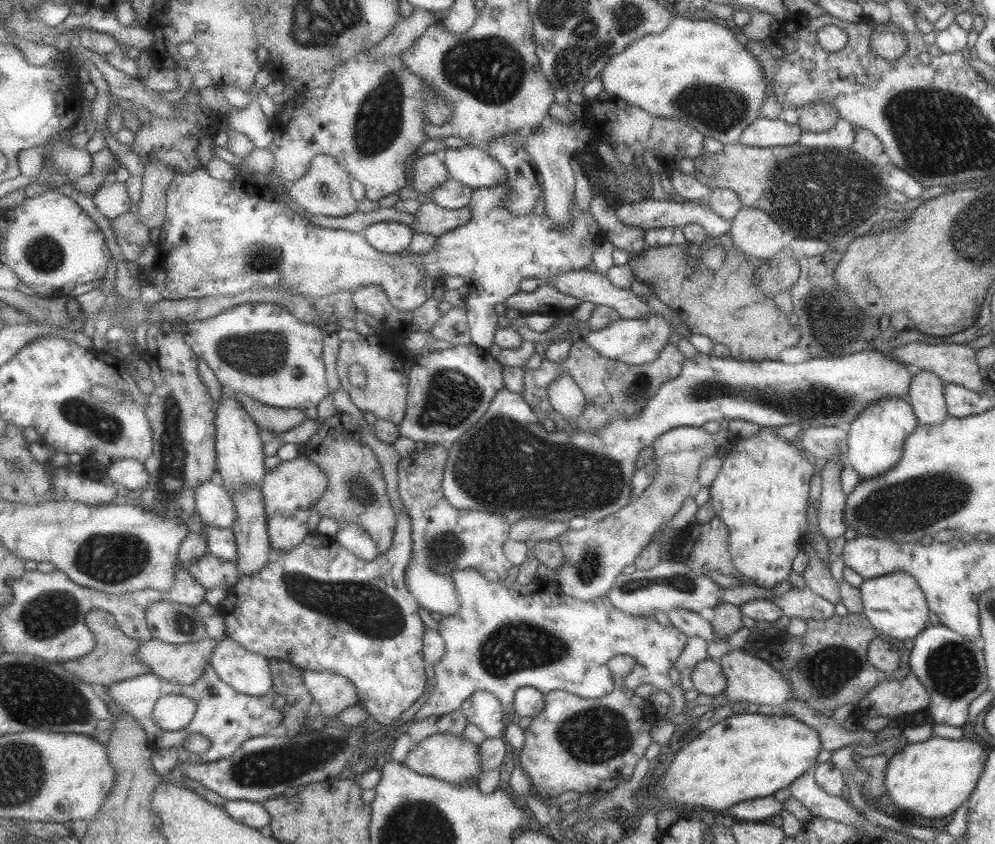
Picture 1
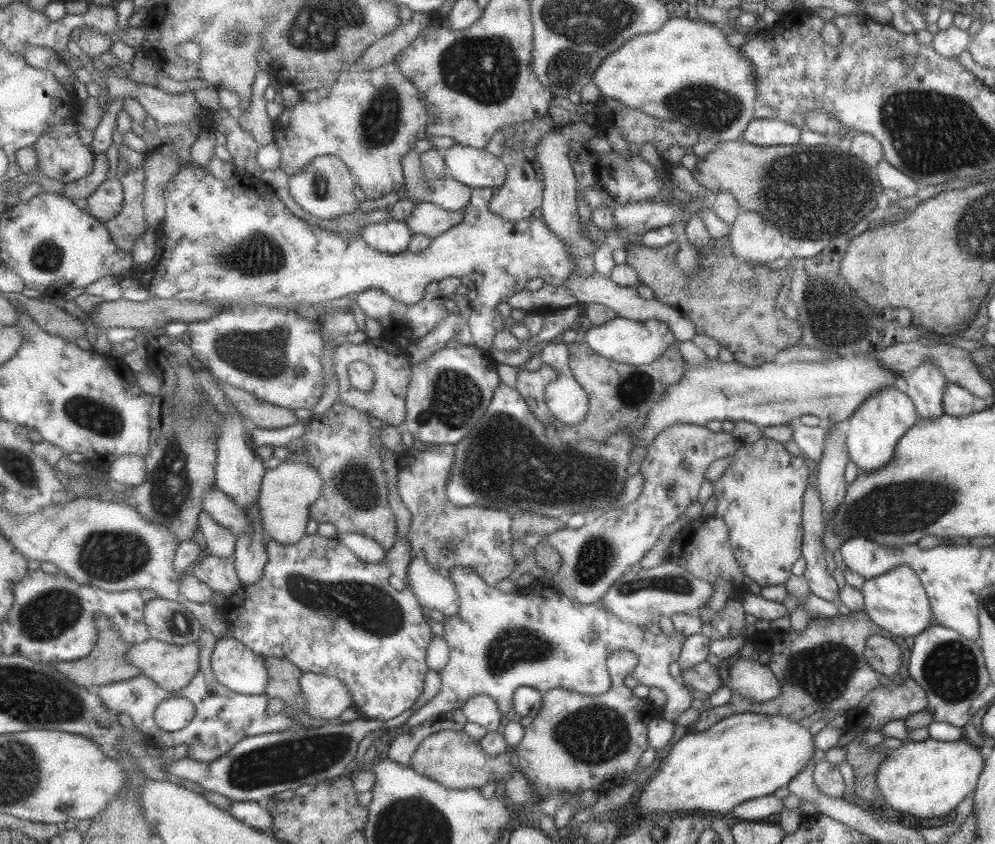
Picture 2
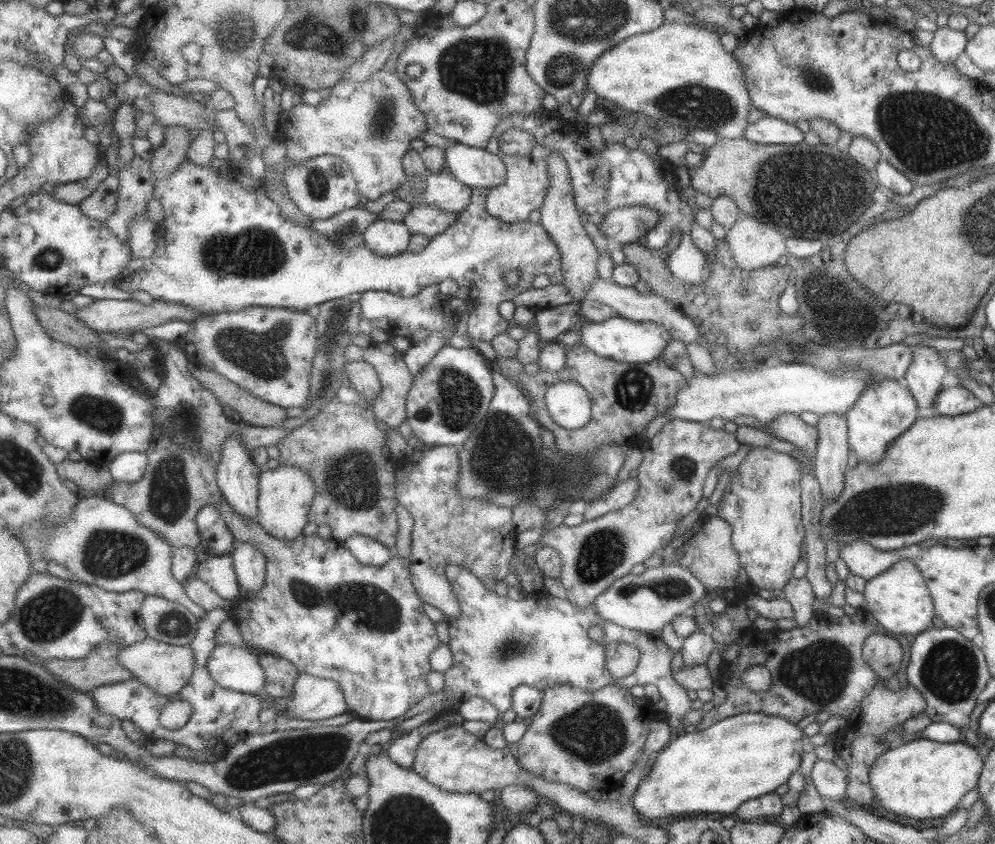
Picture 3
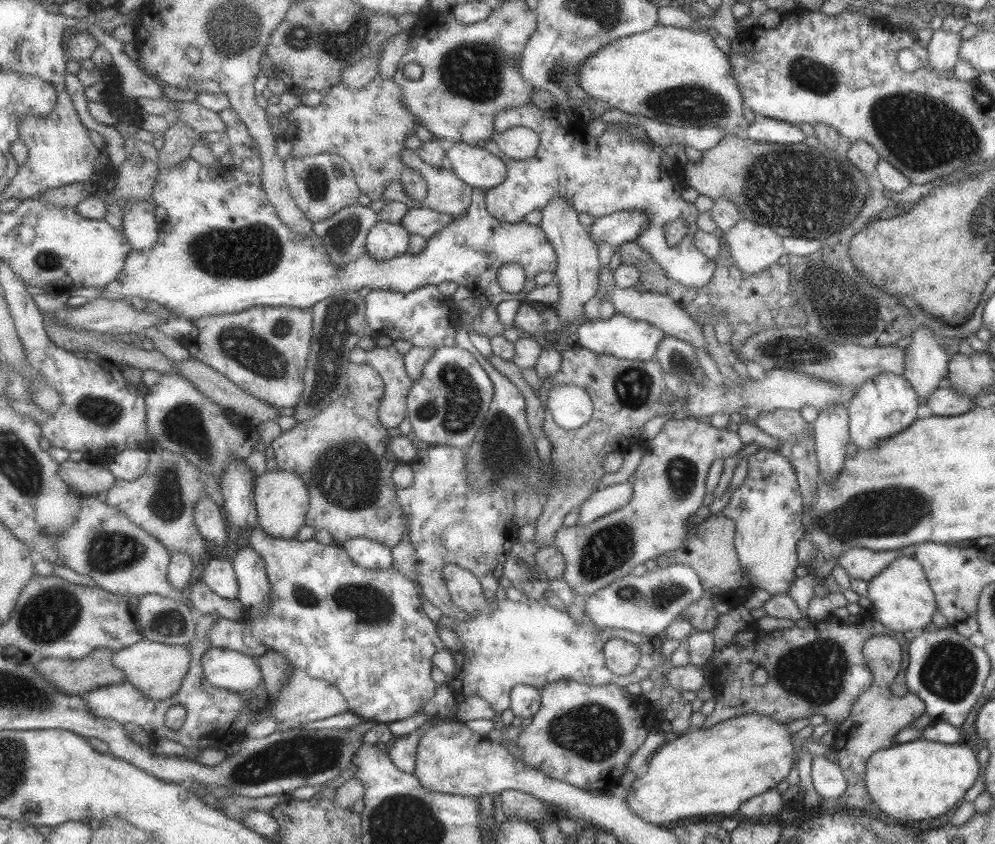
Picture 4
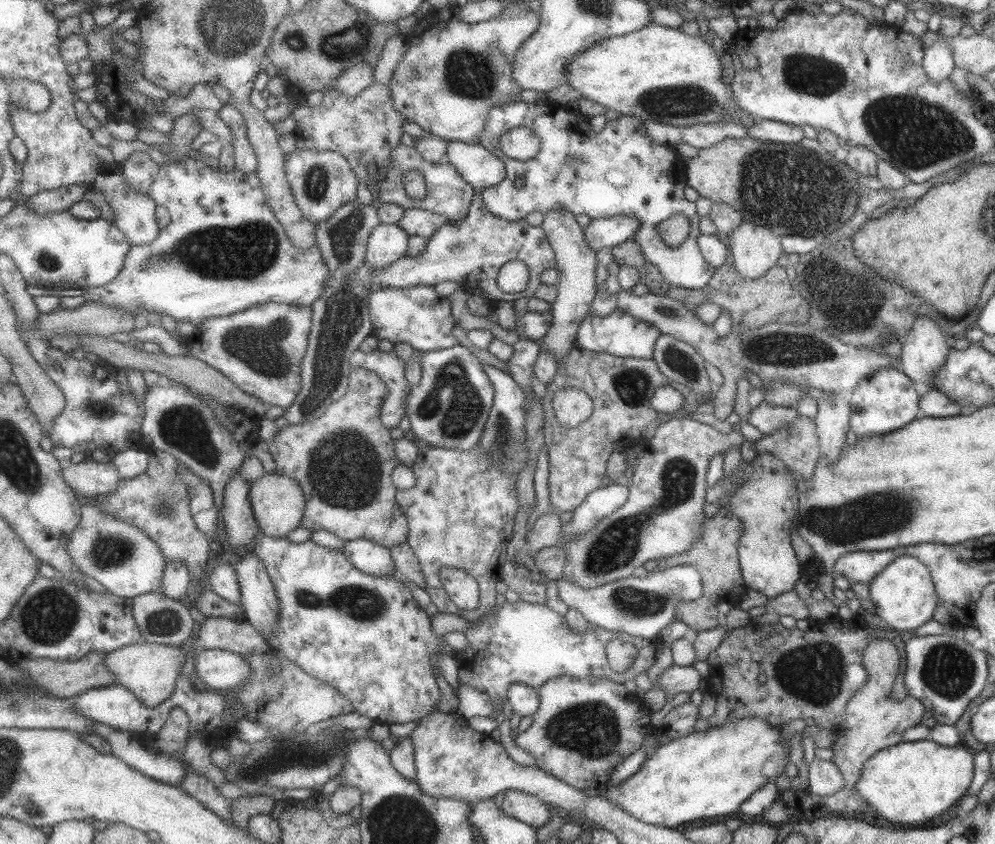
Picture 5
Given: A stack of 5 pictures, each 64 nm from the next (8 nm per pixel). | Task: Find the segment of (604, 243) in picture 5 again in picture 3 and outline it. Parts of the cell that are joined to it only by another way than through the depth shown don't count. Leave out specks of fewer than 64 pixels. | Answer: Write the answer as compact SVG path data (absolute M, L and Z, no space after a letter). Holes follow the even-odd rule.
M623 206L606 212L597 228L606 238L623 246L636 243L659 219L660 212L647 206Z

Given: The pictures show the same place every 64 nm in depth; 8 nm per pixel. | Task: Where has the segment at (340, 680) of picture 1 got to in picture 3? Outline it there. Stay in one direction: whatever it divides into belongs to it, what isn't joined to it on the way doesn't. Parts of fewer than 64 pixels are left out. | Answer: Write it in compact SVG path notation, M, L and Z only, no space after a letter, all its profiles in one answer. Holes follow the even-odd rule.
M301 672L296 680L292 697L280 702L282 707L278 714L288 714L291 719L325 720L351 711L338 682L306 672Z

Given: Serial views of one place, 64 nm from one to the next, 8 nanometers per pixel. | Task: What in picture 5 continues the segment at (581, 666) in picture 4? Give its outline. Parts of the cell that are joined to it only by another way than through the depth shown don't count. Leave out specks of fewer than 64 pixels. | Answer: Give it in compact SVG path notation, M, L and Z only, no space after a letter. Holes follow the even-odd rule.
M451 568L441 569L441 578L450 598L460 609L477 610L481 604L481 588L477 579L464 570ZM520 600L514 604L505 603L497 616L483 616L481 620L472 622L471 629L465 631L471 641L469 651L455 655L464 672L462 679L489 693L499 708L501 699L509 702L508 690L513 683L540 689L548 680L565 675L588 681L608 678L624 683L637 673L647 671L657 659L660 644L656 640L645 640L593 625L588 625L587 631L577 634L571 629L569 617L555 611L549 606ZM614 638L628 642L637 650L631 669L615 672L609 668L605 646Z

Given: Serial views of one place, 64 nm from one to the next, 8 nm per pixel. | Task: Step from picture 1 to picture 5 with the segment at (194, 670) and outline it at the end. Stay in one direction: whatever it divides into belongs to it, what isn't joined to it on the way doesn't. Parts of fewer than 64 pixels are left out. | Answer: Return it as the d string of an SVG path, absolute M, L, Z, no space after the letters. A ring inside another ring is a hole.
M139 642L107 653L107 667L117 677L117 685L128 688L137 698L153 708L165 702L175 692L183 664L187 662L187 656L181 649L183 648L153 642Z

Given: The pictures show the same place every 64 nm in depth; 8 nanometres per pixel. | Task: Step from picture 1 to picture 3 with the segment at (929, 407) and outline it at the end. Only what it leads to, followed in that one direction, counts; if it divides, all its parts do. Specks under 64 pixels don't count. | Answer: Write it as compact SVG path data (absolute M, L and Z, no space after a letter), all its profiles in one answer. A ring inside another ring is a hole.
M925 344L910 346L910 365L902 376L907 382L907 390L921 408L932 408L937 392L941 390L941 378L948 372L944 358L937 350Z

